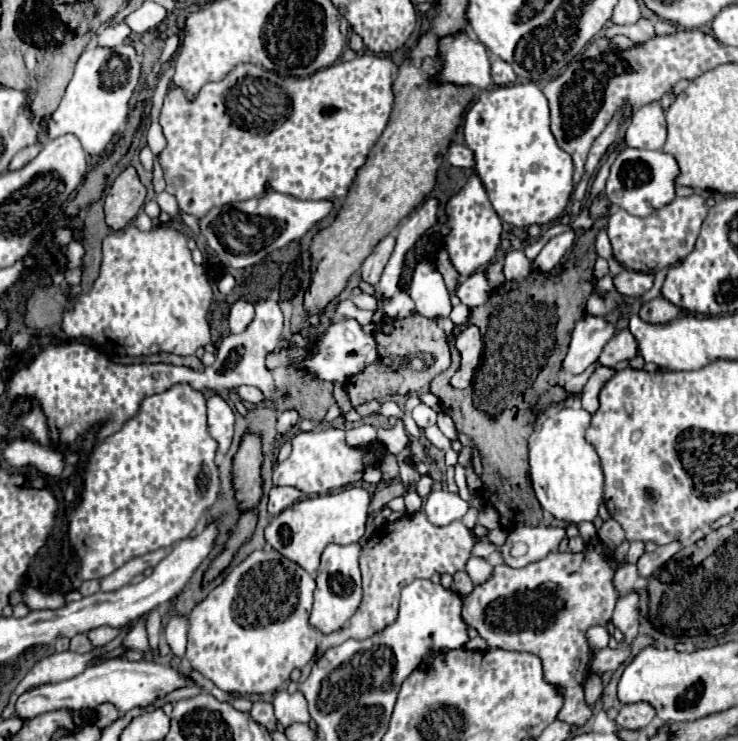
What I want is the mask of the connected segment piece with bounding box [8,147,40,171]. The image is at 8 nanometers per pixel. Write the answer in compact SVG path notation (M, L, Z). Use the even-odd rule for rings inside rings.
M26 147L26 149L22 149L22 151L12 159L12 163L8 165L8 169L10 169L10 171L18 171L20 167L28 165L28 163L38 155L38 151L40 151L40 147Z

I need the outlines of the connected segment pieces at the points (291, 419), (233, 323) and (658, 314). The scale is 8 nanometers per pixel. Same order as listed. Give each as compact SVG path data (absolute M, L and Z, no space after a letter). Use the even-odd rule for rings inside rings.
M288 409L288 411L284 411L280 417L278 417L278 433L288 433L294 425L298 423L298 411L294 411L294 409Z
M238 299L232 307L230 307L230 331L232 333L242 333L248 323L254 319L254 305L244 301L244 299Z
M660 295L660 297L644 303L644 305L640 307L640 313L638 313L638 315L640 315L644 321L648 321L648 323L668 323L668 321L676 319L680 313L682 313L680 307L676 307L674 303L670 303L668 299L664 299L664 297Z

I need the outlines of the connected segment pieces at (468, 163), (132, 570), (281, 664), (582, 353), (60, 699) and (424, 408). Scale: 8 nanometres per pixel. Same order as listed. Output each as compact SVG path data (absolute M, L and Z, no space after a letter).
M452 143L444 155L444 159L454 165L454 167L474 167L474 157L472 157L472 151L466 147L466 145L456 145Z
M160 549L156 553L148 553L144 557L136 557L136 559L128 561L126 565L118 567L112 575L108 575L100 581L100 591L114 591L114 589L120 589L120 587L128 585L146 567L154 567L156 563L160 563L160 559L164 559L164 555L168 555L168 551L170 549Z
M266 545L262 551L254 551L240 565L236 565L224 583L192 611L186 649L192 669L214 681L216 687L238 695L264 695L280 689L284 681L290 679L290 673L294 669L302 669L316 653L320 633L308 625L314 585L314 577L308 571L282 557L270 545Z
M586 315L572 331L570 349L562 361L562 373L580 375L600 357L604 345L614 337L616 327L604 317Z
M108 659L100 665L86 667L80 675L60 681L60 683L46 683L28 689L22 693L14 705L14 713L20 719L34 719L36 715L56 711L56 709L74 709L74 711L88 711L102 703L114 703L120 713L126 713L134 707L146 707L168 693L182 689L186 685L194 685L194 681L184 675L180 669L172 665L158 665L146 661L128 661L128 659Z
M420 403L418 407L412 409L412 417L414 417L414 421L416 421L416 425L418 425L420 429L426 429L426 427L430 427L430 425L436 425L438 413L436 413L432 407Z

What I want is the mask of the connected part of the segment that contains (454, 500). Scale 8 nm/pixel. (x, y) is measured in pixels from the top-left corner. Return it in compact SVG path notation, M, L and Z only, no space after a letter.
M446 489L432 491L424 503L424 511L426 511L428 519L440 527L444 527L456 519L462 519L466 515L468 507L470 507L468 501L464 501L460 497L460 493L452 493Z

